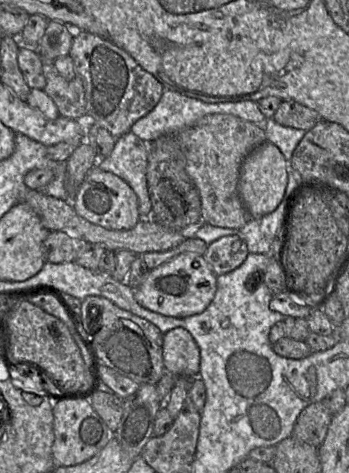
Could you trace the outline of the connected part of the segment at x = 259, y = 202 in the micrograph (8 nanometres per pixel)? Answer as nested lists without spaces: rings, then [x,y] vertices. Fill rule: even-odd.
[[[269,141],[254,149],[241,165],[238,192],[251,218],[260,218],[273,212],[281,203],[287,184],[287,161],[280,149]]]

